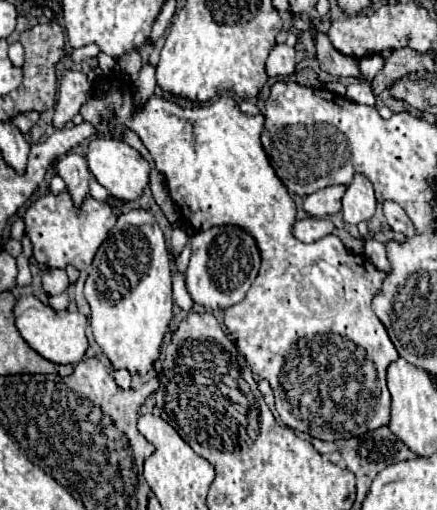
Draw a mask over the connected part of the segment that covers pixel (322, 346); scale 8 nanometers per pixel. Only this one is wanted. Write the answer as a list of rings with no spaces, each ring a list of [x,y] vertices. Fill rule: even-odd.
[[[103,82],[101,86],[97,86],[93,90],[93,96],[81,106],[81,112],[85,122],[93,124],[97,128],[97,134],[109,138],[109,136],[117,136],[121,138],[125,130],[133,130],[141,142],[145,144],[145,148],[149,150],[149,154],[153,156],[155,160],[155,166],[157,170],[163,174],[165,178],[165,186],[167,186],[167,192],[171,196],[171,200],[175,202],[175,206],[179,208],[181,216],[187,218],[191,222],[191,226],[195,230],[209,230],[211,226],[221,226],[221,224],[233,224],[233,226],[241,226],[245,230],[249,230],[249,234],[253,234],[253,238],[257,238],[257,246],[261,250],[261,270],[255,278],[255,282],[251,284],[247,296],[243,302],[239,304],[233,304],[225,310],[225,326],[229,330],[229,336],[233,338],[233,342],[237,344],[237,348],[241,350],[241,354],[245,356],[245,360],[249,362],[253,374],[257,374],[259,378],[265,378],[271,388],[273,388],[273,394],[275,394],[275,404],[277,404],[277,412],[281,416],[281,420],[297,430],[297,432],[305,432],[313,438],[319,438],[319,440],[339,440],[339,438],[351,438],[351,436],[361,436],[369,430],[375,430],[379,426],[385,426],[389,422],[389,406],[391,406],[391,398],[389,398],[389,390],[387,390],[387,384],[385,384],[385,370],[389,366],[389,362],[397,360],[399,354],[385,330],[385,326],[381,324],[381,320],[375,316],[373,312],[373,298],[381,292],[381,286],[383,286],[383,280],[385,280],[385,274],[381,270],[377,270],[365,256],[363,260],[359,260],[355,254],[347,252],[343,242],[337,238],[337,236],[325,236],[317,242],[311,242],[311,244],[305,244],[305,242],[299,242],[297,238],[293,238],[291,234],[291,228],[293,228],[293,222],[295,222],[295,202],[291,198],[291,194],[285,190],[285,186],[281,184],[281,180],[277,178],[277,174],[273,172],[273,168],[269,166],[269,160],[267,160],[267,154],[261,146],[261,140],[259,140],[259,134],[263,130],[263,114],[257,114],[257,116],[249,116],[249,114],[243,114],[235,102],[235,98],[231,96],[221,96],[217,98],[215,102],[211,104],[199,104],[199,106],[193,106],[193,108],[183,108],[175,102],[169,102],[161,96],[151,96],[147,102],[143,102],[141,106],[135,106],[135,100],[133,100],[133,92],[121,84],[121,88],[115,88],[111,82]],[[103,118],[109,118],[109,126],[105,126],[101,120]]]

